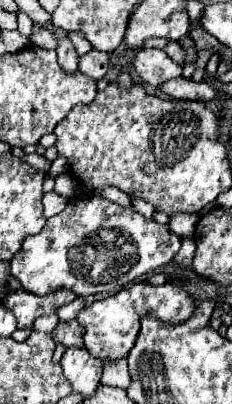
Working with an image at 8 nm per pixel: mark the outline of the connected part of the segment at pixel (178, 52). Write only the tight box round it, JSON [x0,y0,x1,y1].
[146,37,186,65]

